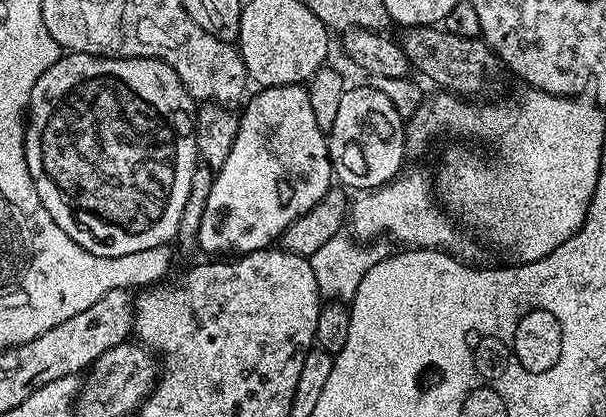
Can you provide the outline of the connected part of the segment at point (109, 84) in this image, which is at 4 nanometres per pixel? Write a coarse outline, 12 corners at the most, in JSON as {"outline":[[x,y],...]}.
{"outline":[[158,59],[35,81],[37,201],[95,259],[172,244],[195,100]]}

